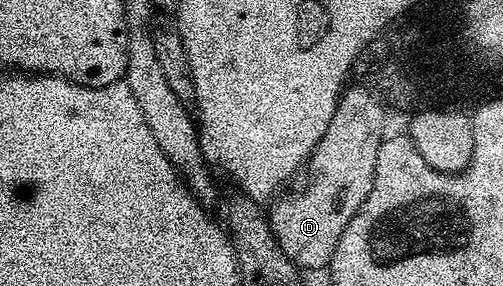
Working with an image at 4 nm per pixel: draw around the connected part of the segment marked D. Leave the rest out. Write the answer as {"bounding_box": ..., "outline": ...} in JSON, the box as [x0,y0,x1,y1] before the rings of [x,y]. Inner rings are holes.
{"bounding_box":[270,91,384,269],"outline":[[[341,91],[340,100],[334,110],[334,118],[330,118],[330,126],[326,134],[318,142],[318,146],[308,157],[306,172],[312,177],[301,192],[292,192],[289,196],[281,195],[276,205],[270,208],[270,223],[272,233],[276,235],[278,246],[290,258],[297,269],[324,268],[332,262],[334,246],[338,246],[338,238],[342,238],[342,230],[354,218],[354,214],[366,202],[366,194],[370,194],[370,186],[376,177],[378,162],[378,146],[384,139],[380,130],[380,109],[373,103],[371,96],[364,92]]]}

